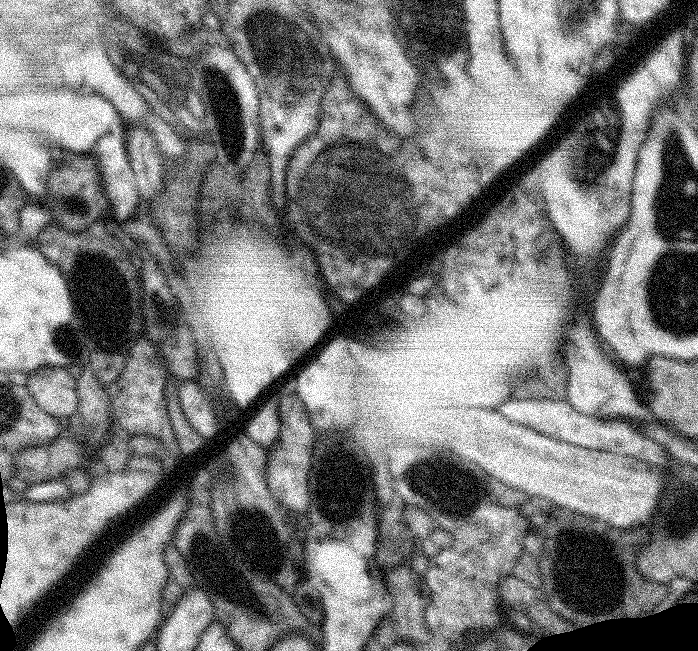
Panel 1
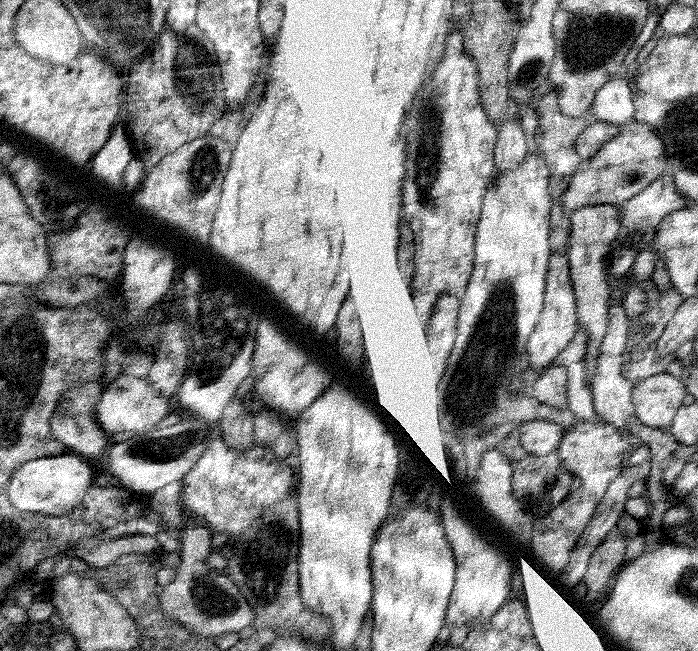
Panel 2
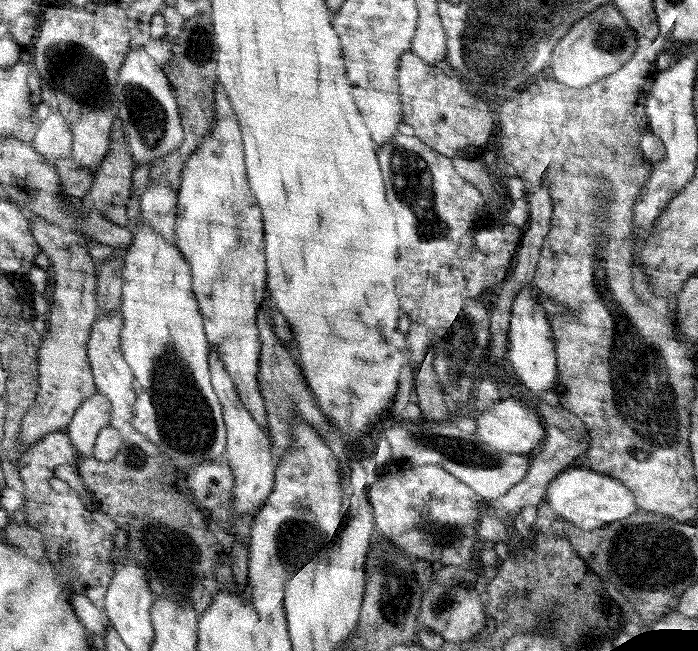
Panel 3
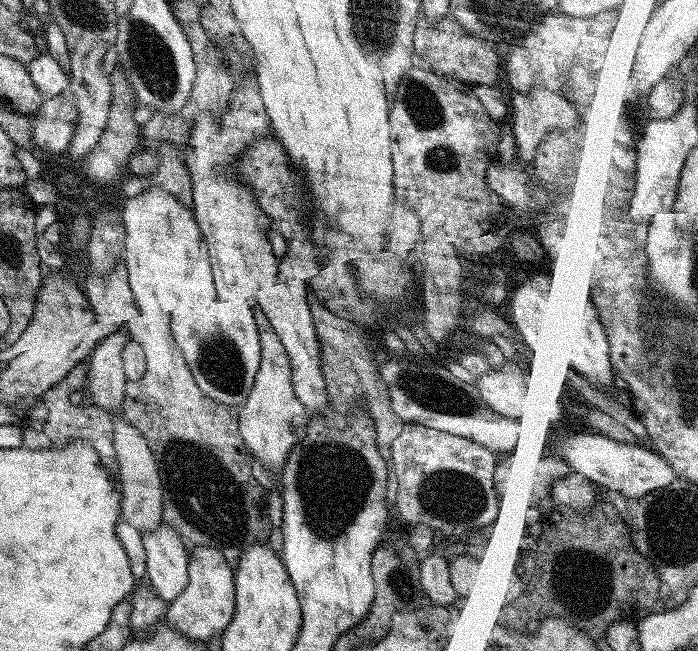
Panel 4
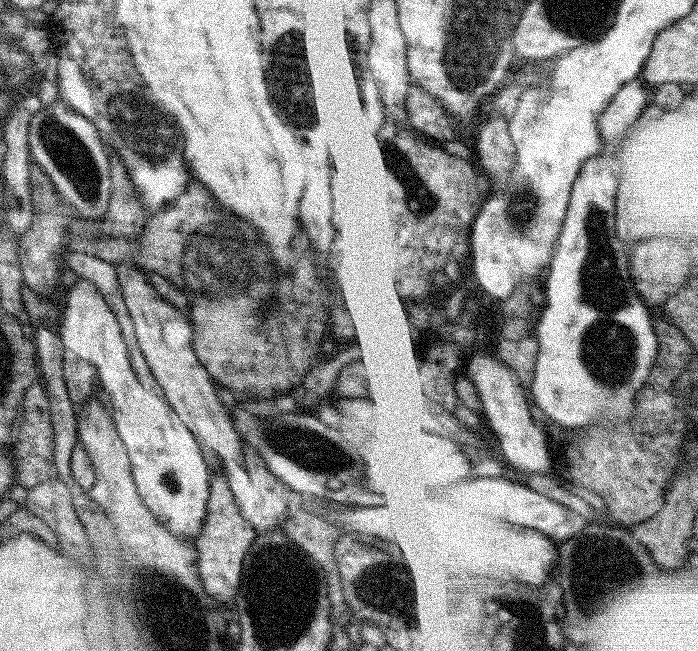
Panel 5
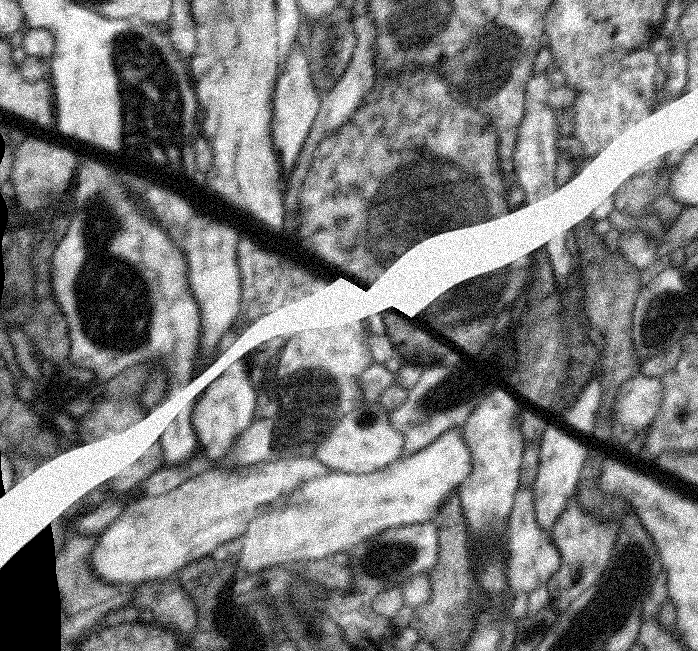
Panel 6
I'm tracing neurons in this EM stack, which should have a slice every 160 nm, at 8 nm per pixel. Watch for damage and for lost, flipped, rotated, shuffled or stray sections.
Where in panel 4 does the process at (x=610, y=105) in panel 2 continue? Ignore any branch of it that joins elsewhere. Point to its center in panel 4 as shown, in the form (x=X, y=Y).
(x=52, y=79)

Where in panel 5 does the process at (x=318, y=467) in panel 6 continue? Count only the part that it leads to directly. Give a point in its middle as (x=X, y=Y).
(x=500, y=498)

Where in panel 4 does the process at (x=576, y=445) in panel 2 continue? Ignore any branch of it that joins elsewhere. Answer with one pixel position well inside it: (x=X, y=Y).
(x=65, y=422)

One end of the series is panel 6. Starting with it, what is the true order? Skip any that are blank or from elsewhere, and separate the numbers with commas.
6, 1, 5, 4, 3, 2

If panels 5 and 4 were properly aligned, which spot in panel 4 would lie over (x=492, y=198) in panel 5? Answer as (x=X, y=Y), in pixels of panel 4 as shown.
(x=528, y=150)

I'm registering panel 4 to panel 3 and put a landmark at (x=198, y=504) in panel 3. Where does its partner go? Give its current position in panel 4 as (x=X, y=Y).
(x=223, y=424)

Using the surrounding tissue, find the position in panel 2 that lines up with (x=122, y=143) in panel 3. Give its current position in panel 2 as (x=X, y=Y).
(x=549, y=115)

